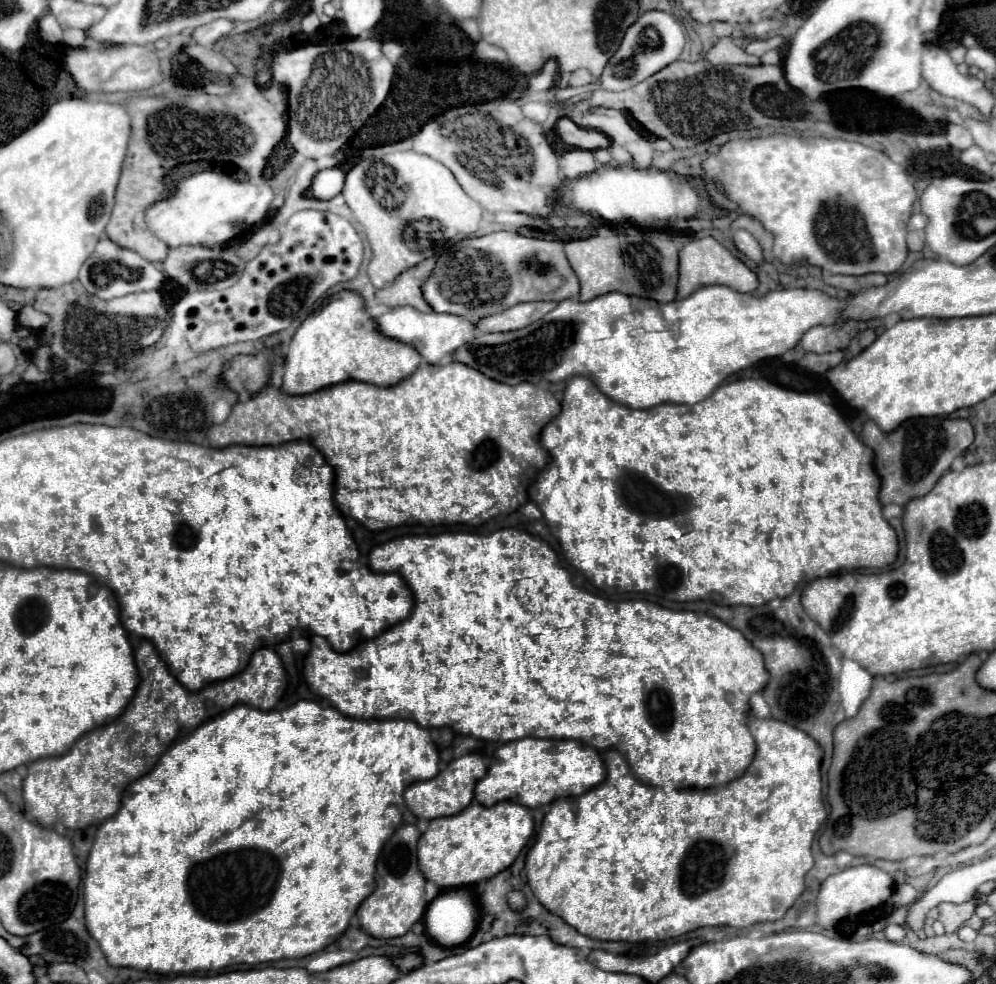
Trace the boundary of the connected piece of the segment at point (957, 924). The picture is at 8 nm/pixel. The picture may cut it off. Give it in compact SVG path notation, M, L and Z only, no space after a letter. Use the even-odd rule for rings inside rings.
M942 903L938 907L938 911L940 911L938 919L942 921L946 933L958 931L974 915L974 907L976 907L974 903L960 903L960 905L956 905L956 903Z

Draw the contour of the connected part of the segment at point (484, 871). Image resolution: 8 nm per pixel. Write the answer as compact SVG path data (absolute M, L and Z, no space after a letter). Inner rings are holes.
M500 801L492 807L470 803L458 815L430 821L428 829L418 839L418 865L424 877L442 889L474 885L510 867L528 843L532 831L534 823L530 809L520 803Z

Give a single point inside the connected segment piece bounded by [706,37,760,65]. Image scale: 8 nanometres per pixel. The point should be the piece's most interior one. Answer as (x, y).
(724, 51)

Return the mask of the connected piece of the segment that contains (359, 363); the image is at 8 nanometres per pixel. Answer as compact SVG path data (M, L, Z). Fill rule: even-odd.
M344 289L324 299L322 305L324 307L318 313L314 309L300 323L290 341L282 391L290 395L306 395L350 379L378 387L392 387L418 369L420 353L410 349L410 345L402 345L402 341L382 337L378 325L374 325L374 317L366 311L360 293Z

